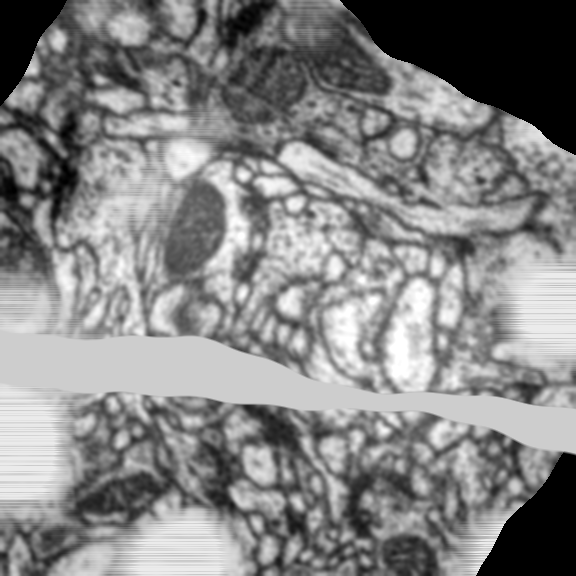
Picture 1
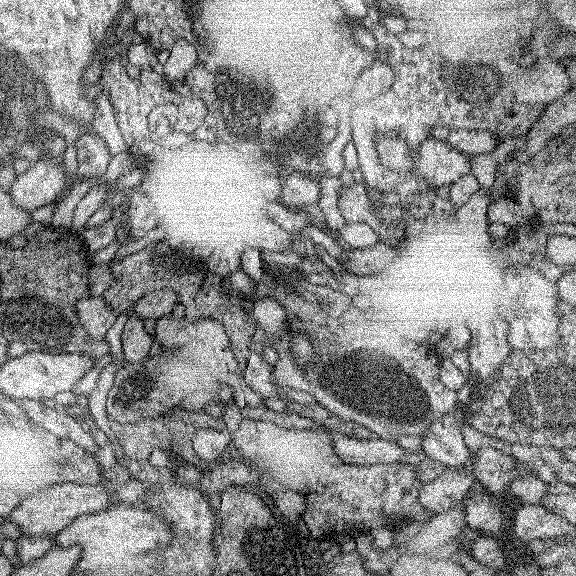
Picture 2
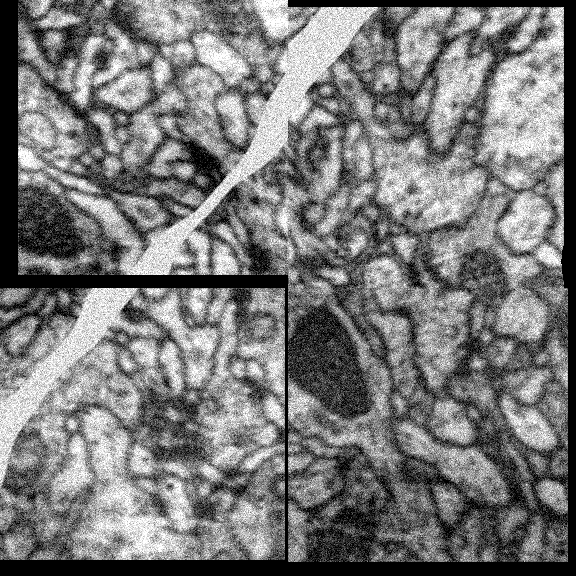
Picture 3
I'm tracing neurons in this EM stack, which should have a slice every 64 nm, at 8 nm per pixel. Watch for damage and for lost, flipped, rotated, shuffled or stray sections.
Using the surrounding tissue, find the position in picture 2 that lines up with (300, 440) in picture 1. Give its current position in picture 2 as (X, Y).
(304, 213)

